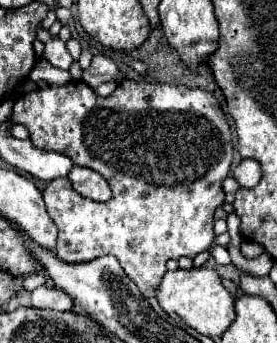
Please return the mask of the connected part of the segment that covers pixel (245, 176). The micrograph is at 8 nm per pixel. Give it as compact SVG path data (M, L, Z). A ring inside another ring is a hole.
M243 160L235 170L233 178L243 186L243 188L253 188L261 180L261 166L257 160Z

